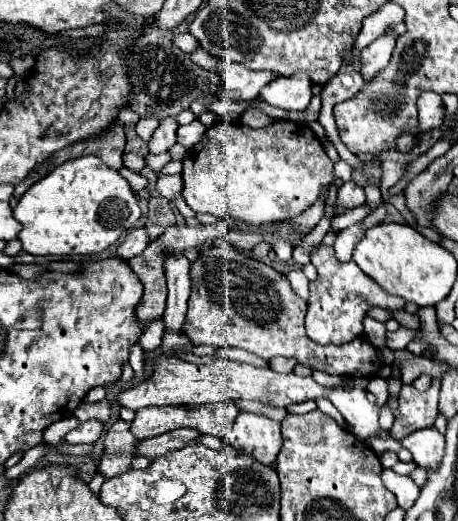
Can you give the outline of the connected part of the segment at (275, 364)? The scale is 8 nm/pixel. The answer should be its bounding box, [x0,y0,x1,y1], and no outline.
[268,358,298,372]

